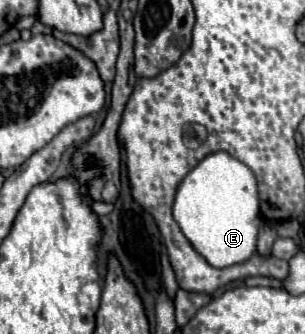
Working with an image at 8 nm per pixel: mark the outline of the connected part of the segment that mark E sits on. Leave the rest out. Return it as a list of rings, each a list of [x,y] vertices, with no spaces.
[[[222,151],[200,161],[180,183],[174,201],[174,219],[192,247],[208,259],[212,267],[230,267],[256,253],[260,227],[260,205],[256,179],[250,167]]]

